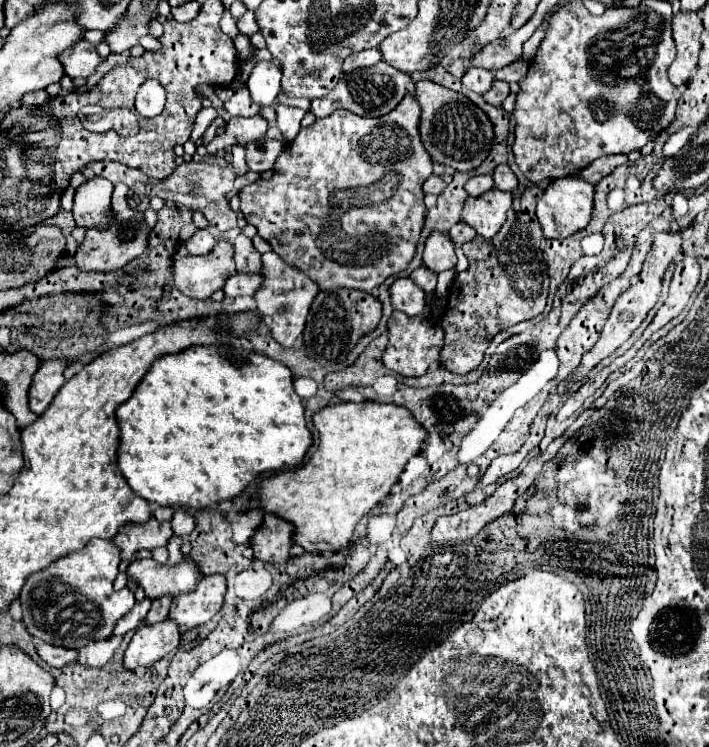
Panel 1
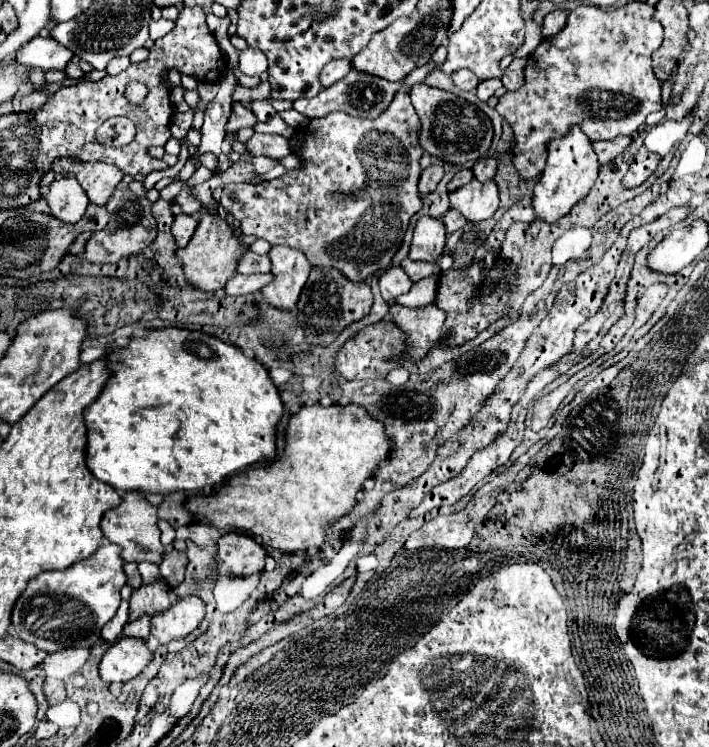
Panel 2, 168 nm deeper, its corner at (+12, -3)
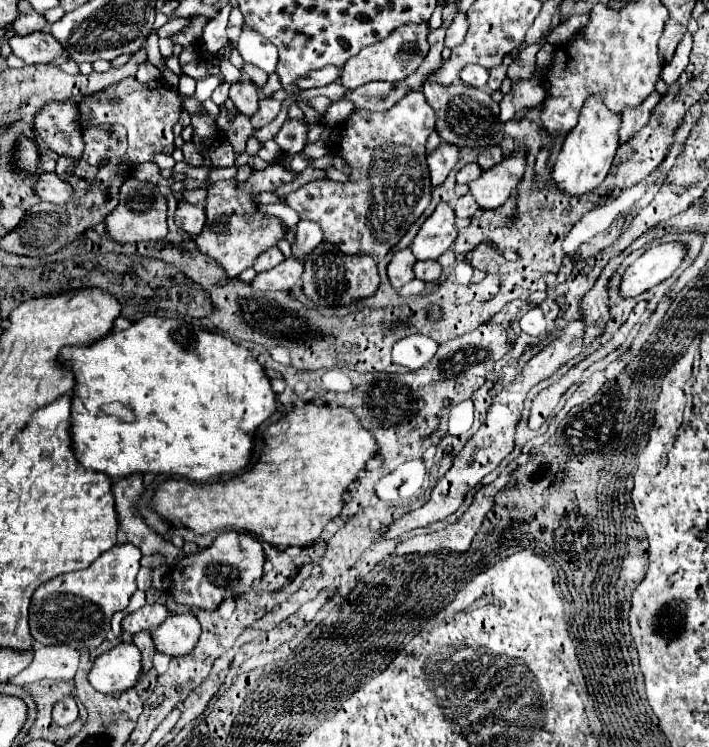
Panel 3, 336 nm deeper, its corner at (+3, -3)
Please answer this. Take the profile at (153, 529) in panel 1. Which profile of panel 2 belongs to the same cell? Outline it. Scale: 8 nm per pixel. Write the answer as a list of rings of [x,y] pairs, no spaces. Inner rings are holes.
[[[124,493],[122,503],[118,507],[110,509],[108,513],[104,513],[100,527],[102,527],[104,537],[110,543],[116,543],[122,547],[124,561],[160,563],[166,553],[166,547],[160,543],[160,529],[156,523],[158,523],[156,507],[150,505],[142,493]]]

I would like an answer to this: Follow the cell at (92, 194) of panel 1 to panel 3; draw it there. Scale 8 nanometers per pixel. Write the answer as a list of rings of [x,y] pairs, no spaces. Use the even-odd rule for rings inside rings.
[[[43,173],[35,183],[37,197],[47,203],[55,205],[67,205],[73,201],[73,187],[67,181],[61,181],[55,173]]]

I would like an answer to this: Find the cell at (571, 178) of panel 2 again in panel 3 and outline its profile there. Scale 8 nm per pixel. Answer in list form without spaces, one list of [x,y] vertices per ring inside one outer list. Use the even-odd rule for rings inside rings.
[[[589,97],[579,113],[577,127],[565,137],[563,147],[557,155],[557,161],[553,165],[553,183],[569,197],[581,197],[593,189],[597,189],[603,179],[609,173],[611,161],[617,153],[619,141],[617,141],[617,129],[619,129],[621,117],[611,113],[601,97]]]

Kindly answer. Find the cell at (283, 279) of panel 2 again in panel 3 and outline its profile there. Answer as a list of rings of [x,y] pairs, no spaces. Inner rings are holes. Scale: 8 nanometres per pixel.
[[[299,221],[295,227],[295,241],[291,243],[293,257],[297,257],[297,261],[305,263],[307,257],[317,249],[317,245],[321,241],[323,241],[321,229],[317,229],[317,225],[313,225],[313,221]]]

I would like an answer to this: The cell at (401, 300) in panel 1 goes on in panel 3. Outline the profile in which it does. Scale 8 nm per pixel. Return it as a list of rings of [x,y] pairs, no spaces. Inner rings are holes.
[[[401,249],[393,255],[389,267],[387,267],[387,275],[389,275],[389,281],[395,289],[401,289],[405,283],[413,281],[415,275],[413,275],[413,265],[415,265],[415,257],[411,253],[411,249]]]

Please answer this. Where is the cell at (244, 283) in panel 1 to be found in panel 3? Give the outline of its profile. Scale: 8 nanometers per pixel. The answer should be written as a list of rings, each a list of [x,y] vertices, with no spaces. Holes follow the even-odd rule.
[[[291,257],[291,259],[285,259],[281,265],[269,269],[265,273],[259,273],[253,279],[251,287],[257,291],[289,291],[293,285],[299,283],[301,273],[303,273],[301,261],[295,261]]]

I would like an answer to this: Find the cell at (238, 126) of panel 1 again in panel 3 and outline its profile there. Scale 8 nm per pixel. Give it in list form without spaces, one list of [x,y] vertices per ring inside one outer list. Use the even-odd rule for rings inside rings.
[[[243,81],[239,85],[231,85],[229,97],[233,99],[233,103],[237,105],[237,109],[245,115],[251,117],[257,113],[257,101],[259,101],[259,91],[251,81]]]

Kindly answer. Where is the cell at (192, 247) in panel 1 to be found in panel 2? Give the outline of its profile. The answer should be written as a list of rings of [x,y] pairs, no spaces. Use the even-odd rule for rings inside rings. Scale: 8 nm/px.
[[[180,213],[180,215],[174,217],[174,221],[172,221],[172,235],[174,235],[178,247],[188,245],[190,237],[192,237],[194,231],[196,231],[196,225],[198,225],[198,221],[196,221],[194,215],[184,215],[184,213]]]

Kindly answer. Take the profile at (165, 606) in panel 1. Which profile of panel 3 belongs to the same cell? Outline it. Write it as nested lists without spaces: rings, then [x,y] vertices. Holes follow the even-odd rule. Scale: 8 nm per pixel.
[[[141,631],[141,633],[135,633],[133,635],[133,643],[141,649],[143,653],[143,673],[147,673],[151,669],[151,661],[153,661],[153,655],[155,655],[155,645],[153,645],[153,639],[151,639],[151,633],[149,631]]]

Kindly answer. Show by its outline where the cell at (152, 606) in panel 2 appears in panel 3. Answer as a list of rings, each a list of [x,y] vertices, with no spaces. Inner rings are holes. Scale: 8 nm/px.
[[[153,603],[153,605],[145,605],[141,607],[139,611],[131,613],[131,617],[125,617],[125,623],[123,623],[123,631],[127,633],[139,633],[139,631],[153,631],[157,629],[165,619],[167,619],[169,611],[165,605],[161,603]]]

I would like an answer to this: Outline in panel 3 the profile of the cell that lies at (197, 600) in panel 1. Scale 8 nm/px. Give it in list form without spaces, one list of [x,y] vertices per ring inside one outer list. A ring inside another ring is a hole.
[[[187,611],[181,615],[169,615],[161,627],[153,631],[153,643],[157,651],[171,657],[181,657],[193,651],[201,635],[201,625],[197,617]]]

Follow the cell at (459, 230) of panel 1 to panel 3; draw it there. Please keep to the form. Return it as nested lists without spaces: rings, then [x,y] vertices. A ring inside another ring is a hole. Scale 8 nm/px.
[[[467,193],[465,197],[459,197],[457,203],[453,205],[453,209],[455,209],[455,215],[457,215],[457,217],[469,217],[469,219],[475,217],[477,211],[479,211],[479,207],[477,207],[477,203],[473,201],[471,193]]]

